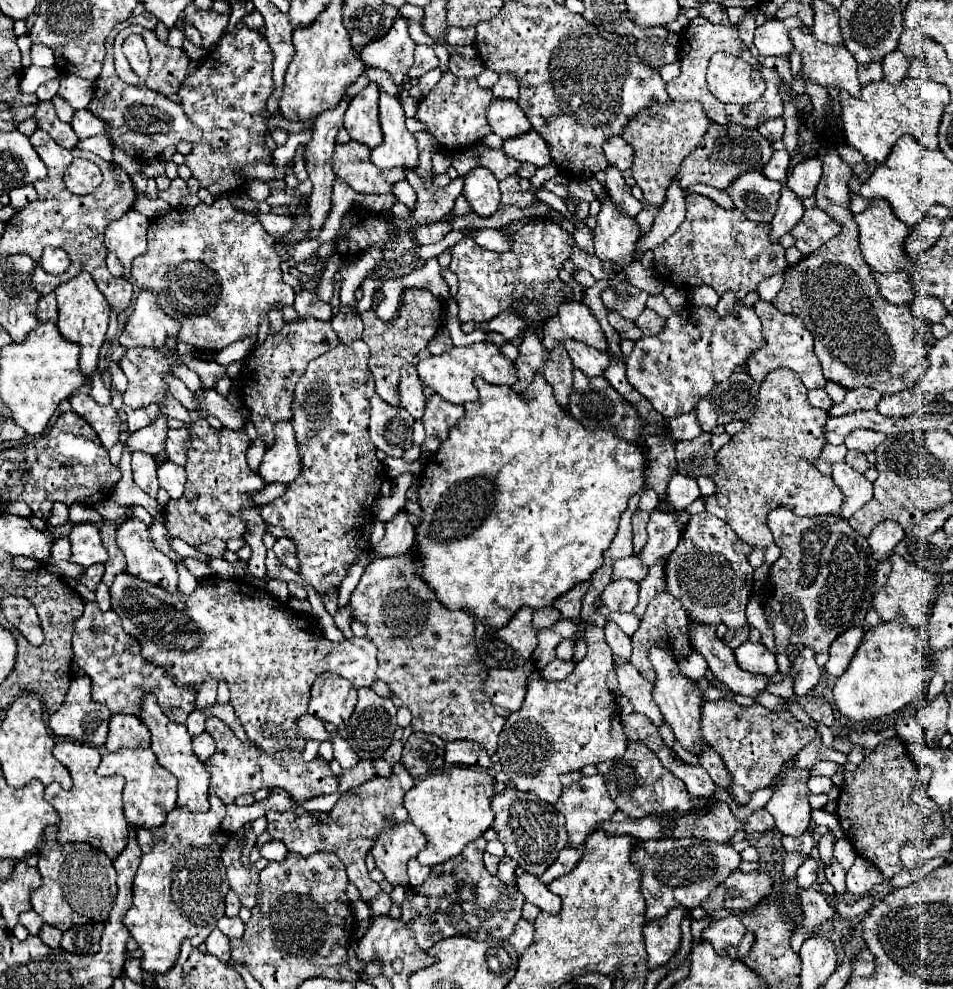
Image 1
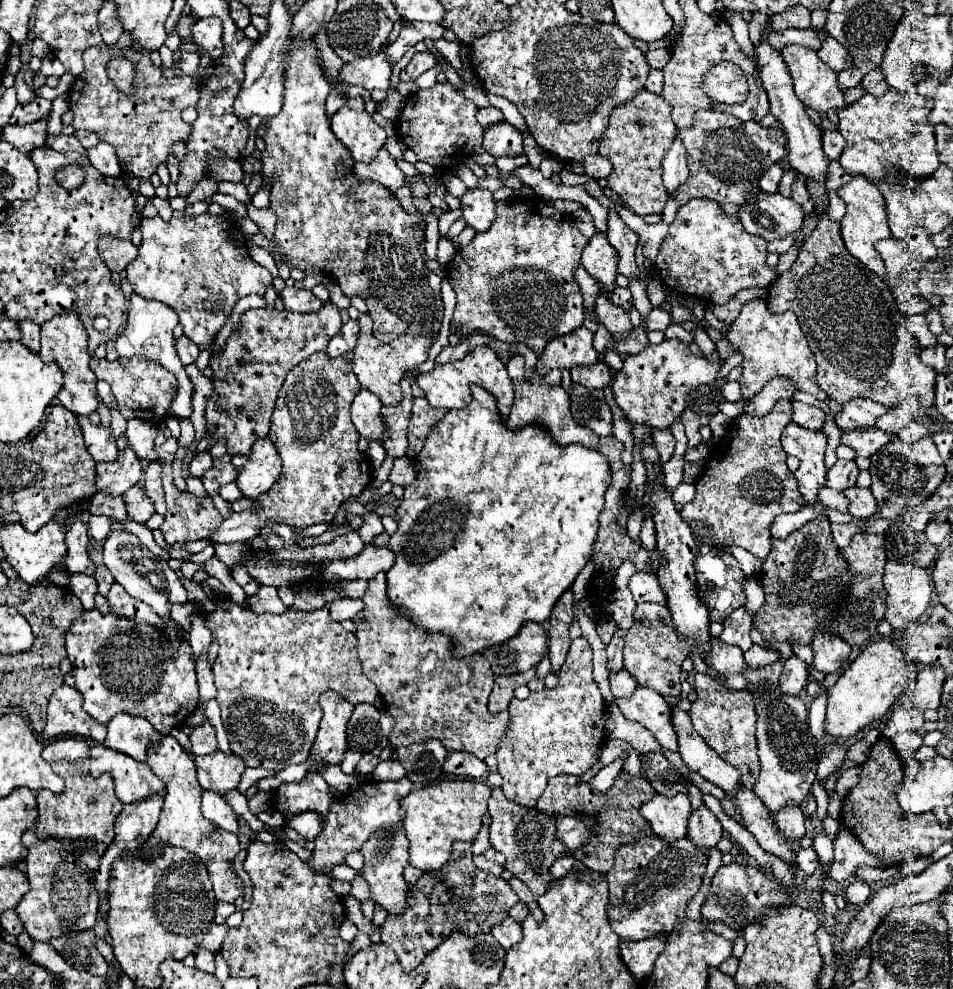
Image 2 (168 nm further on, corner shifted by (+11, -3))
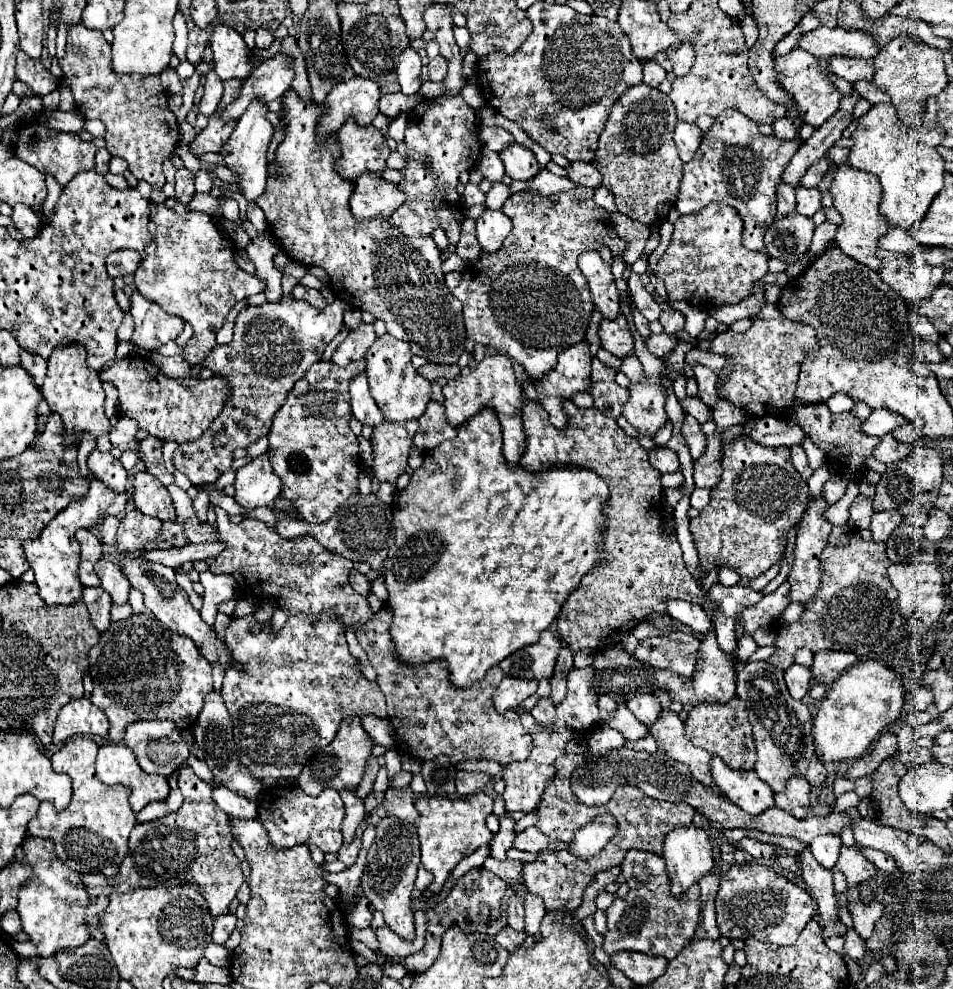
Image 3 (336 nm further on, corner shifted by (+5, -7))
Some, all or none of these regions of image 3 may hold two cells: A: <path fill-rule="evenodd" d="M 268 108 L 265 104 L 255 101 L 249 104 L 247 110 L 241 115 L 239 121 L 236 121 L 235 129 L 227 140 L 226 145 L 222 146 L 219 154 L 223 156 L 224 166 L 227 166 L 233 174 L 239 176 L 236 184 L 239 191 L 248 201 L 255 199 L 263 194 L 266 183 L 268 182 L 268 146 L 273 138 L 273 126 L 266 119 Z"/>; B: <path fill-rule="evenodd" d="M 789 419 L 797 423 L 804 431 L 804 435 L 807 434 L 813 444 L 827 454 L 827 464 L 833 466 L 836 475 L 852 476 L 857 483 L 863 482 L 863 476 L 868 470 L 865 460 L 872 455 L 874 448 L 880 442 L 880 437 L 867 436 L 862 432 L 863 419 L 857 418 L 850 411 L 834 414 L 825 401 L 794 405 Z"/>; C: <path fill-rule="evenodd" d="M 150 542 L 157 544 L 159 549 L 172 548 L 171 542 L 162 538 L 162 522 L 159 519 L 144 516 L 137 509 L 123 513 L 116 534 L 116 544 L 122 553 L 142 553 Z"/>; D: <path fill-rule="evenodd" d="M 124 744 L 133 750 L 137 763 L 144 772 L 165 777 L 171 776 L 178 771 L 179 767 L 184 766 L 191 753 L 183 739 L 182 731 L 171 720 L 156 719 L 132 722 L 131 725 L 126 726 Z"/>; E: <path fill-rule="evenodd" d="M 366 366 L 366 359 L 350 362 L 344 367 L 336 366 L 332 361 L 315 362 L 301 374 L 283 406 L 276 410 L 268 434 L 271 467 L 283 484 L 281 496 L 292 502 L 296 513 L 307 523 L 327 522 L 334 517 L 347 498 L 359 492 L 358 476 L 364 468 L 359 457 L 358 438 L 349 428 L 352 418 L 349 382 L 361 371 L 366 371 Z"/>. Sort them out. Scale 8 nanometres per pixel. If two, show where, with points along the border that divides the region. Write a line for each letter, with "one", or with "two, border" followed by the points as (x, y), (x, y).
A: one
B: one
C: one
D: one
E: one

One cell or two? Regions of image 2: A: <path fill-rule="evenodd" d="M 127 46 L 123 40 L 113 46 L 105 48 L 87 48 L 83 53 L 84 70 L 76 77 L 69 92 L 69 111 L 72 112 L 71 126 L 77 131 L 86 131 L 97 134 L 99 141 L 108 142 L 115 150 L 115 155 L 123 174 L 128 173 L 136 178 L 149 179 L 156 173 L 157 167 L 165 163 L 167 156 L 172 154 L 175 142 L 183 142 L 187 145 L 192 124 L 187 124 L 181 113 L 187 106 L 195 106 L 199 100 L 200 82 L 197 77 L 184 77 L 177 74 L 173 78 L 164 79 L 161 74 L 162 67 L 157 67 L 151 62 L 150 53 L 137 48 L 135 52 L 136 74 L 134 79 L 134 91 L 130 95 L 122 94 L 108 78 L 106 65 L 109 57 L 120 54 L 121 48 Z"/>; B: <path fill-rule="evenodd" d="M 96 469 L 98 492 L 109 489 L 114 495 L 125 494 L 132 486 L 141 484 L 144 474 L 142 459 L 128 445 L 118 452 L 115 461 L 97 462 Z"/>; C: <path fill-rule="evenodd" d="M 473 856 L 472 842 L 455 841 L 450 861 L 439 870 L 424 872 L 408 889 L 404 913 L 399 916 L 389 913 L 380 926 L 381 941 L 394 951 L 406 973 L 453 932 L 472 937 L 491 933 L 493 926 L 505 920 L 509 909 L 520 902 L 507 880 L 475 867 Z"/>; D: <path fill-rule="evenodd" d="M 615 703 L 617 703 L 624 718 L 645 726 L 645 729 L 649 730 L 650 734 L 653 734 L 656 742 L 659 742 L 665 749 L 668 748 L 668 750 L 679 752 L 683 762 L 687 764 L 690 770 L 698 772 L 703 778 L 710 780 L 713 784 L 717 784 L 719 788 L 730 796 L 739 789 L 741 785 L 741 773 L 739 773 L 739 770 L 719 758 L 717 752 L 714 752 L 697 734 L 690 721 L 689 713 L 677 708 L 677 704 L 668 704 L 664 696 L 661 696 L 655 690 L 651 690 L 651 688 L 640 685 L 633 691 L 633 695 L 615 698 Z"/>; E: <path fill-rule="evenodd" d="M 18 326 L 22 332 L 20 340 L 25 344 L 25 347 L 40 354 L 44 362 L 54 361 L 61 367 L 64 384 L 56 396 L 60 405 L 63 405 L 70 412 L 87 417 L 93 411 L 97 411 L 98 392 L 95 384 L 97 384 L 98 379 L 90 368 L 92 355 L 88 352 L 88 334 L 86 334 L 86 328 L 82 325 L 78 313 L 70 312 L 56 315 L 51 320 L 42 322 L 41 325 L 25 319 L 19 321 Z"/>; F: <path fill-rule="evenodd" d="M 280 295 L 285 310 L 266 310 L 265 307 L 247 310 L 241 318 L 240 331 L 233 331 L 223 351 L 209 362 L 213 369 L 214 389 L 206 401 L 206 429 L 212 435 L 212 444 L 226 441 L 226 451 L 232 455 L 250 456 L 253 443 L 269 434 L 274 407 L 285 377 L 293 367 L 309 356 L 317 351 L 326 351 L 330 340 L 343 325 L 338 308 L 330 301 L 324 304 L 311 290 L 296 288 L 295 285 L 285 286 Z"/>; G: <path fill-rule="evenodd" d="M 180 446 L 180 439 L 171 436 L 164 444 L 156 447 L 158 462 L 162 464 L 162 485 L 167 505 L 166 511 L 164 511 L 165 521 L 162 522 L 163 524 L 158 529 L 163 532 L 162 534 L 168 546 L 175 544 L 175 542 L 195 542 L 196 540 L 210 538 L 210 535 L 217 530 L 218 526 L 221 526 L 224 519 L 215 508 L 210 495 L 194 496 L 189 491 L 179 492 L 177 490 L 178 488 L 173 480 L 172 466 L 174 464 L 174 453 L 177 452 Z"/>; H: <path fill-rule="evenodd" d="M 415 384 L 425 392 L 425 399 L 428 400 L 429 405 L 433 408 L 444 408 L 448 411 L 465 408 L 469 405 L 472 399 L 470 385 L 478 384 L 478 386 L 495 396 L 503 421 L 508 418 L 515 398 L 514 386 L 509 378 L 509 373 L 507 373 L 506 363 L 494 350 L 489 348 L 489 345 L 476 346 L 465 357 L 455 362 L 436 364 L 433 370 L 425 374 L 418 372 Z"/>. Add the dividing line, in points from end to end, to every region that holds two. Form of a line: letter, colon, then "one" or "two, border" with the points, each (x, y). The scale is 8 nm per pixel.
A: one
B: one
C: one
D: two, border (668, 704), (669, 719), (676, 736), (676, 751)
E: two, border (40, 325), (39, 339), (38, 352)
F: two, border (324, 304), (320, 309), (311, 312), (300, 313), (285, 310)
G: one
H: one

